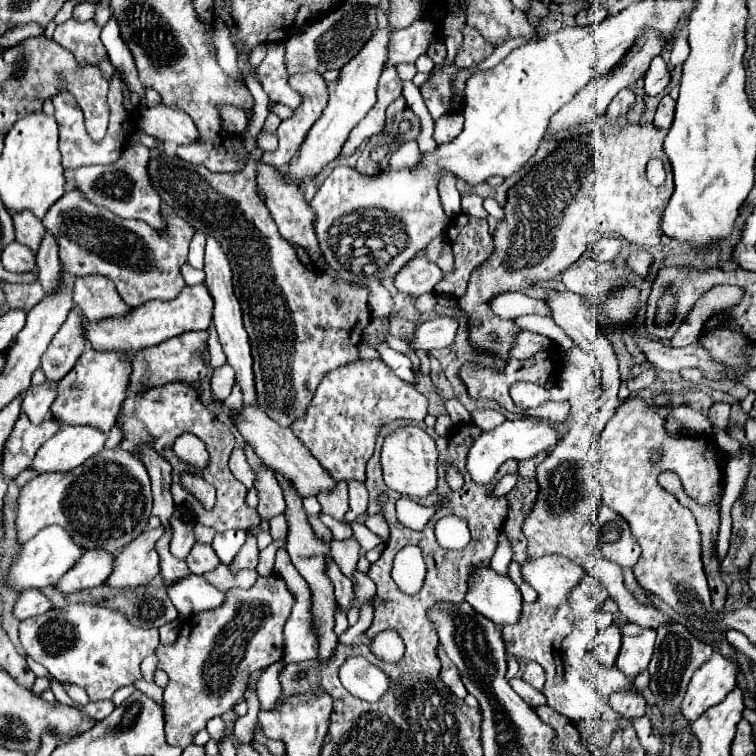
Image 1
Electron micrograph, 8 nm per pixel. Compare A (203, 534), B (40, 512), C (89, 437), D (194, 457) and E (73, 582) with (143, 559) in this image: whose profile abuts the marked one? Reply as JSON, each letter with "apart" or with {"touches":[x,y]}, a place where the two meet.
{"A":"apart","B":{"touches":[132,539]},"C":"apart","D":"apart","E":{"touches":[112,570]}}

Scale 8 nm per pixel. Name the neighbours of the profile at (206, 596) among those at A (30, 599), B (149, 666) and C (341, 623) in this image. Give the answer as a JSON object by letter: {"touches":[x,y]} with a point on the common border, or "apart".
{"A":"apart","B":"apart","C":"apart"}

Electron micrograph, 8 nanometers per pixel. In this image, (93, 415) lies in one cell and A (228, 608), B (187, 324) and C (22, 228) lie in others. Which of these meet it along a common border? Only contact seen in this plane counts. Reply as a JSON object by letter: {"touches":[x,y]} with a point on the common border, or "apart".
{"A":"apart","B":{"touches":[107,350]},"C":"apart"}

